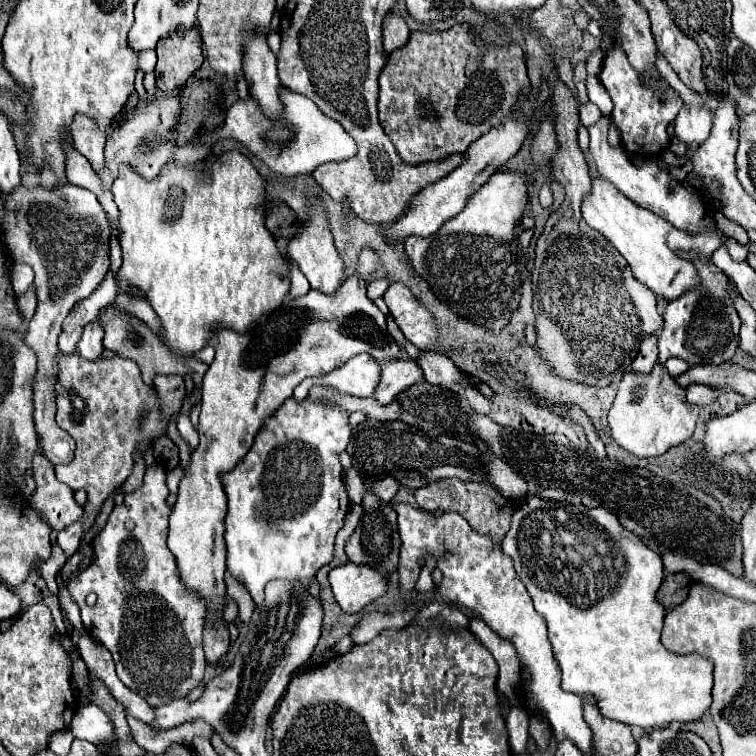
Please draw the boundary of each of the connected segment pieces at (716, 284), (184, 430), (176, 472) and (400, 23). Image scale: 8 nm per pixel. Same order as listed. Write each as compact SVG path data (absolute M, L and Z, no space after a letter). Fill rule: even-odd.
M711 261L709 263L695 263L695 267L697 267L699 277L701 277L699 289L691 291L691 293L685 293L683 297L671 301L665 307L665 313L663 313L665 327L663 327L663 333L659 335L659 341L657 341L659 363L665 363L671 357L681 357L685 361L691 361L693 365L699 365L699 363L721 365L725 361L731 361L731 357L735 355L735 347L739 347L739 325L741 325L741 321L739 321L739 315L733 309L727 293L723 293L725 283L729 283L731 279L727 279L727 275L723 271L719 271Z
M182 414L177 417L177 429L179 429L181 437L189 443L189 447L191 447L191 451L193 451L193 449L199 445L199 437L197 437L197 431L188 415Z
M175 467L167 473L167 487L169 487L171 493L177 493L177 487L179 487L179 481L181 481L183 475L185 475L185 471L181 467Z
M389 13L385 17L385 23L383 23L383 45L385 49L391 53L395 49L401 49L409 39L409 29L405 25L405 21L395 15L395 13Z

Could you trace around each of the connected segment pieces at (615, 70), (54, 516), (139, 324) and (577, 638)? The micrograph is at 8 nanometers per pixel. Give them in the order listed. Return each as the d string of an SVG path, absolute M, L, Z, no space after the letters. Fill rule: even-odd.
M613 47L605 61L603 61L603 71L599 73L601 83L605 85L609 97L615 103L615 125L621 131L621 139L623 139L623 147L632 155L659 155L670 144L670 137L667 133L669 123L673 123L673 119L677 117L679 109L683 107L683 101L679 99L679 95L669 87L669 84L657 71L649 71L649 75L653 77L652 83L646 84L635 73L635 69L629 65L625 53L619 47ZM657 91L665 91L665 101L661 103L657 99Z
M37 451L33 459L33 479L37 489L31 495L29 505L53 531L67 529L83 515L83 509L73 499L73 489L57 481L53 465L47 463L41 451Z
M107 307L103 309L101 313L101 323L103 323L103 329L105 329L105 335L103 339L103 345L105 349L125 357L125 359L131 359L139 365L141 369L141 375L143 375L143 381L145 385L153 387L153 377L155 375L181 375L181 377L191 377L195 387L201 387L201 379L207 371L207 365L195 357L179 357L175 353L171 353L163 343L161 339L139 319L131 317L131 315L125 315L125 313L119 313L115 311L113 307Z
M527 497L527 501L515 511L515 517L511 521L511 529L505 535L501 549L511 557L515 571L519 573L519 579L523 581L523 585L527 587L527 591L533 597L535 609L537 613L545 619L547 629L549 629L549 641L553 645L553 653L555 659L563 671L563 689L577 693L581 699L593 697L601 715L625 725L639 725L641 729L649 731L649 729L657 729L657 727L667 727L671 721L697 721L701 719L701 715L709 709L711 705L711 687L713 687L713 665L709 659L701 657L701 655L675 655L671 651L667 651L659 637L661 637L661 627L663 627L663 615L665 609L655 601L655 593L661 587L663 581L663 561L661 557L651 551L647 545L643 545L641 539L637 539L635 533L623 529L623 525L619 523L619 519L615 517L615 513L603 509L603 507L595 507L595 509L587 509L581 503L569 503L569 501L547 501L541 497Z

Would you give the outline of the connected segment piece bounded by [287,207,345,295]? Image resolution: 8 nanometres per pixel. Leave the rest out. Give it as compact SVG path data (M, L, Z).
M315 207L315 209L317 209L317 213L313 215L311 223L305 223L301 233L289 241L287 255L291 257L291 261L295 261L299 265L301 273L311 283L311 289L329 295L329 293L335 293L339 289L339 285L345 281L345 265L343 265L343 259L339 257L339 253L333 245L333 237L329 233L325 213L319 207Z

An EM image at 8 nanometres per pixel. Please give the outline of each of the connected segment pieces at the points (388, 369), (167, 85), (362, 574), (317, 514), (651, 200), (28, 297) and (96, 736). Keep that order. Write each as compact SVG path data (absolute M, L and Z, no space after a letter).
M391 361L381 367L381 381L373 393L379 405L389 405L403 389L411 387L419 377L421 369L415 361Z
M197 29L183 35L173 33L157 45L157 89L165 95L179 91L187 79L201 67L201 37Z
M345 563L329 571L329 583L335 601L345 613L359 613L365 605L373 603L385 593L385 579L365 565Z
M287 399L277 411L273 417L267 419L267 423L263 423L259 435L255 437L255 443L253 447L249 449L249 453L243 457L243 461L229 473L225 473L221 479L223 479L223 487L225 487L225 495L227 495L227 505L229 505L229 511L227 511L227 517L225 517L225 545L227 545L227 571L241 583L247 587L249 595L253 597L255 605L263 605L265 601L265 585L269 581L275 581L275 579L283 579L283 581L299 581L301 585L309 587L311 581L315 579L315 573L329 565L333 561L333 555L335 555L335 535L339 533L339 529L343 527L343 519L349 511L349 499L347 499L347 493L345 493L345 487L343 487L343 467L341 467L341 461L339 461L339 453L345 451L345 447L349 445L349 437L351 437L351 429L349 429L349 413L337 409L337 407L331 407L331 405L321 405L321 403L311 403L309 399L301 401L301 403L295 403L293 399Z
M603 117L597 125L593 125L589 129L589 135L591 135L589 169L591 169L591 175L599 177L603 181L609 181L627 199L631 199L633 203L637 203L637 205L641 205L645 209L651 209L653 213L659 213L663 219L667 219L677 229L685 229L689 233L699 233L703 229L703 215L705 215L705 207L703 207L699 195L695 191L689 191L687 187L683 187L675 179L671 179L667 175L667 171L659 169L659 165L655 161L647 161L643 167L635 167L625 157L623 147L611 147L609 145L607 127L609 127L609 119Z
M31 287L25 295L21 295L21 297L17 299L17 307L19 307L23 319L29 321L29 319L33 317L35 307L37 307L37 295L35 295L35 289L33 289L33 287Z
M95 705L81 707L79 711L75 711L69 729L71 729L73 737L87 739L89 743L95 743L95 745L107 743L107 745L115 747L115 733L113 733L111 719Z

